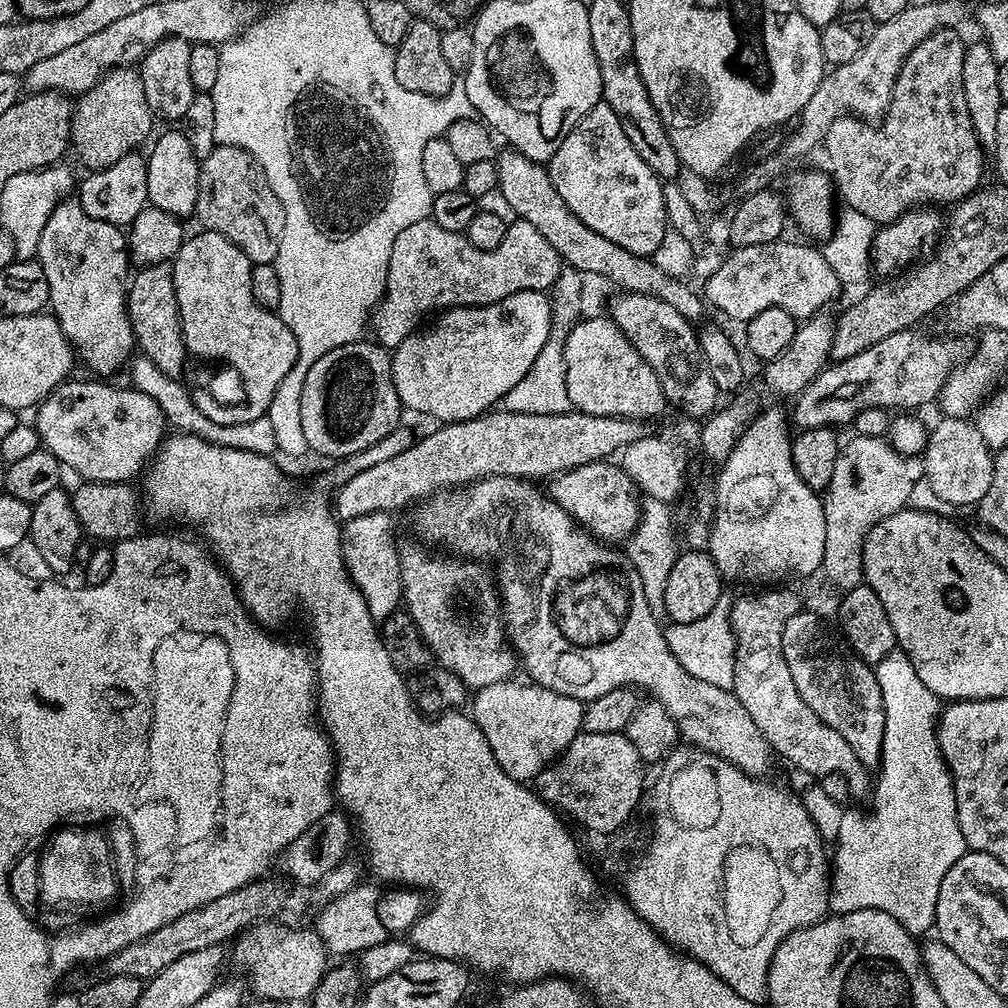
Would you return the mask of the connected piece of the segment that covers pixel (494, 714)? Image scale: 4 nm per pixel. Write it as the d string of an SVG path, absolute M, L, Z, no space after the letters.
M507 680L477 689L470 712L486 734L486 740L502 770L515 780L528 782L535 779L580 734L585 709L581 701L556 691L530 682L522 684L514 681Z

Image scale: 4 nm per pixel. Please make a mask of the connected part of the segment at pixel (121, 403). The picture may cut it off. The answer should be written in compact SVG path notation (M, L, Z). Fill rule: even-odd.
M69 379L58 385L52 393L35 409L34 427L40 435L41 445L60 460L65 469L73 468L84 482L97 480L103 484L132 482L145 471L146 465L160 449L160 442L166 435L164 412L154 402L154 398L146 398L137 388L125 386L115 388L112 382L96 380Z

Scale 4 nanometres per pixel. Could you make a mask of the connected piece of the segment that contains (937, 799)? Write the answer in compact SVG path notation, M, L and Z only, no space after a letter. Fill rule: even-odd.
M902 651L886 654L886 658L874 666L874 671L882 690L885 714L878 772L880 781L874 784L872 812L844 810L842 814L834 841L836 853L833 851L830 856L828 906L836 914L854 910L882 910L882 914L890 914L890 918L897 920L906 931L921 934L936 923L936 903L942 878L946 878L950 866L954 866L954 862L958 862L969 847L958 826L952 773L944 763L936 737L936 722L942 707L940 697L922 686L922 678L918 678L910 658Z

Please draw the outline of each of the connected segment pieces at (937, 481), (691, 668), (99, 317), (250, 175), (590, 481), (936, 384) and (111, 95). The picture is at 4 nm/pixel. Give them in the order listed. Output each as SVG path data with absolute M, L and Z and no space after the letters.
M944 416L927 433L924 451L924 477L926 485L944 504L979 505L990 490L992 481L993 449L982 438L971 419Z
M722 598L706 614L706 618L698 618L698 622L669 623L664 628L664 637L682 670L686 674L694 674L694 678L702 678L702 682L710 682L710 686L722 686L731 689L734 682L734 662L736 657L736 635L732 632L730 604Z
M65 198L42 229L35 259L39 260L50 286L51 315L67 334L75 355L104 378L111 377L108 375L123 364L125 367L134 352L132 324L128 321L130 249L125 229L90 218L79 199Z
M219 145L200 160L194 216L200 219L201 229L230 238L230 242L234 242L253 264L273 263L278 246L282 246L282 230L286 226L282 202L274 194L259 162L238 146Z
M599 460L562 472L551 481L550 495L582 528L605 542L627 541L639 524L642 496L637 484L616 462Z
M907 328L901 332L895 332L890 334L890 338L882 338L882 342L874 342L874 346L870 346L870 350L862 350L862 354L854 354L854 358L846 358L839 362L829 363L825 368L817 374L812 381L805 386L800 392L799 396L795 397L794 404L796 409L790 412L790 420L793 425L797 424L797 429L809 429L816 427L832 428L837 426L836 424L848 424L851 425L855 421L856 415L862 410L867 408L882 408L885 410L893 410L892 408L912 408L908 410L916 410L919 404L928 404L939 397L940 391L943 389L943 384L946 383L948 376L951 374L952 369L961 363L965 359L966 350L964 352L964 344L960 340L943 340L940 336L923 336L920 330L913 330Z
M132 66L111 68L93 88L86 90L75 101L72 109L71 151L76 151L85 169L105 168L118 162L118 158L127 152L137 151L141 147L139 144L153 135L152 120L154 113L146 102L146 90L142 90L139 71Z

